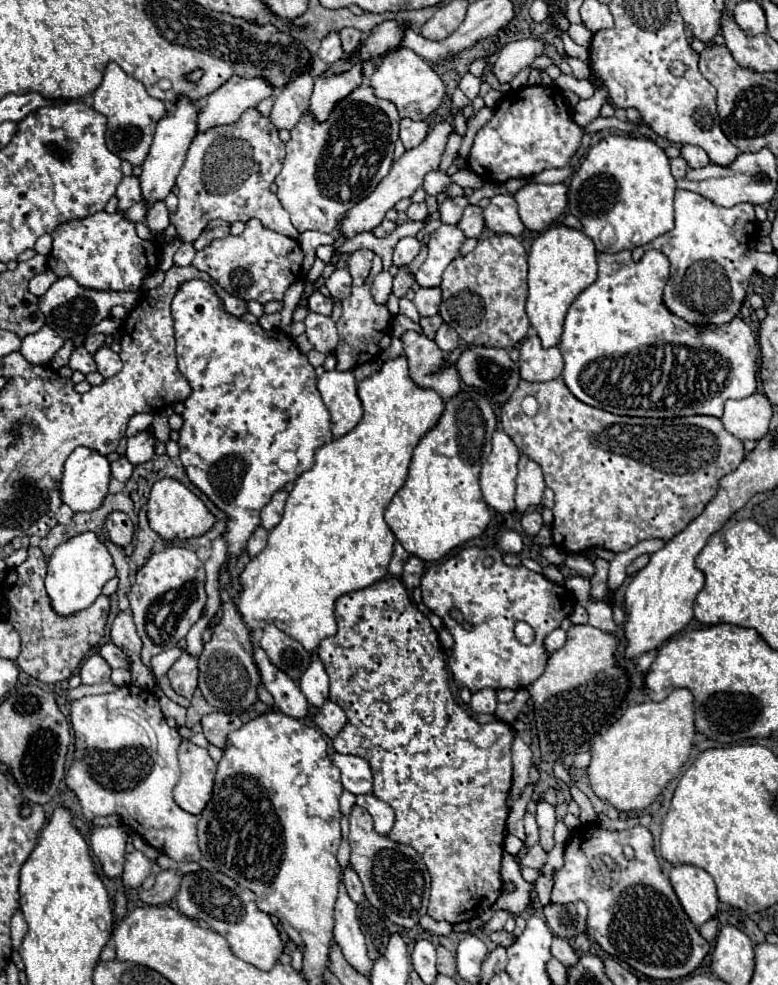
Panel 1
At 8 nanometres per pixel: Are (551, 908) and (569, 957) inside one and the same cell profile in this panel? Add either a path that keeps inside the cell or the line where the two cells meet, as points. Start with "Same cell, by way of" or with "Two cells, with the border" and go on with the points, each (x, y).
Two cells, with the border (555, 937), (567, 939), (573, 945), (573, 948), (575, 948), (575, 950), (577, 950), (577, 952), (580, 955)

